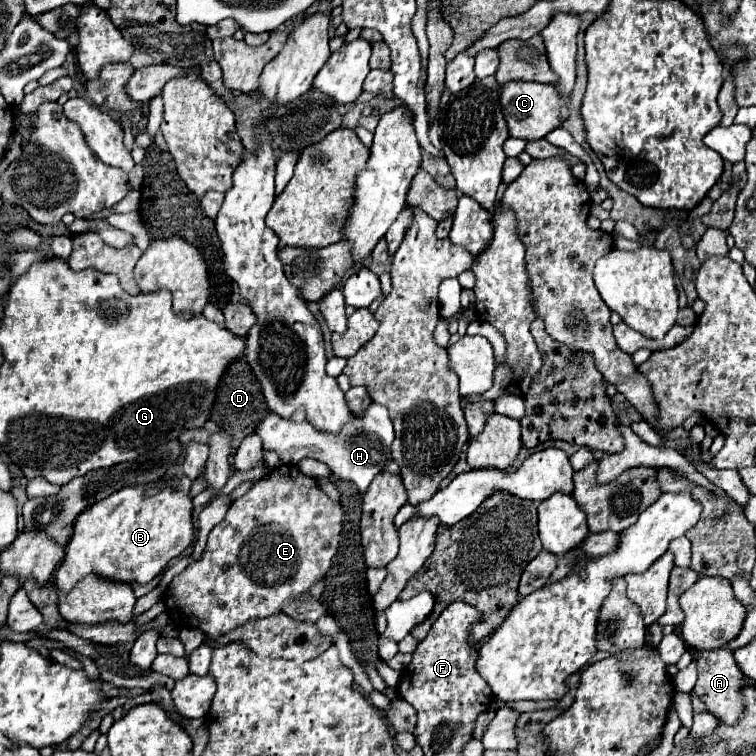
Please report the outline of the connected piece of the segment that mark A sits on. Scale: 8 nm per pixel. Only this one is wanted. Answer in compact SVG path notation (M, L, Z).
M728 648L706 650L696 658L696 664L698 664L698 682L696 682L694 692L706 704L706 710L726 724L738 722L738 716L742 716L740 688L746 684L746 678L742 670L738 670L738 664L734 662L732 652Z

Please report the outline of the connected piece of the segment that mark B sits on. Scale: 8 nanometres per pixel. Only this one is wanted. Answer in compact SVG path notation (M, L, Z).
M178 476L166 480L162 490L152 496L146 496L146 486L122 488L82 512L66 546L66 556L54 572L54 586L68 592L92 572L128 584L148 584L154 580L194 538L190 486L192 482L186 476Z

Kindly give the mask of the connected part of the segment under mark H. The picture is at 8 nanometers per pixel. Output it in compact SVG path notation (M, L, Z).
M372 402L362 416L352 416L342 426L342 430L336 434L310 426L310 422L306 420L302 410L294 412L292 418L282 418L282 416L270 412L262 420L262 424L258 424L256 434L262 438L262 450L276 452L280 456L282 464L296 466L302 458L320 460L338 478L354 482L360 492L366 492L366 488L370 486L374 476L380 474L382 468L392 460L392 454L390 454L390 446L394 440L392 420L388 416L388 410L376 402Z

